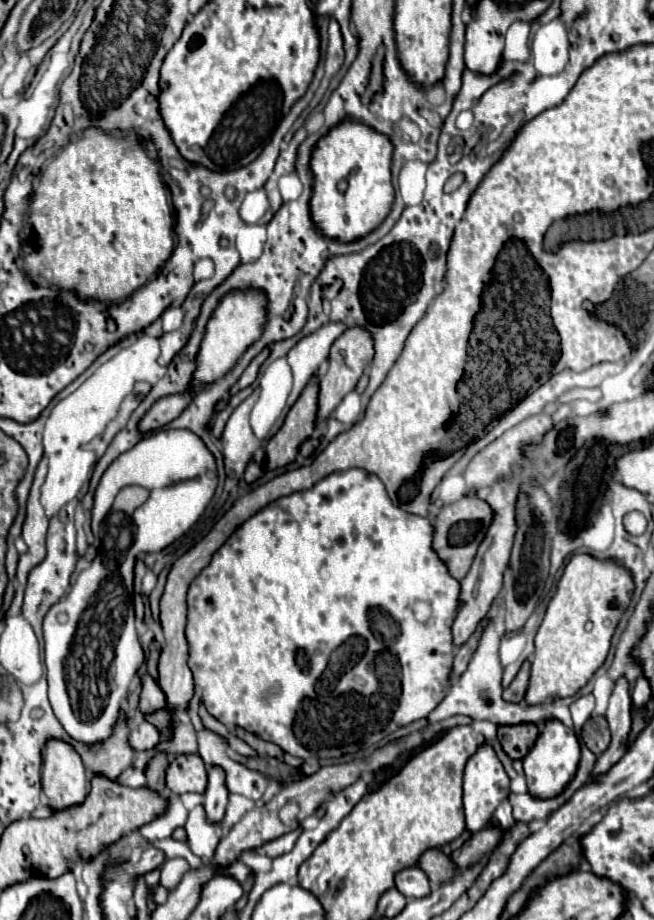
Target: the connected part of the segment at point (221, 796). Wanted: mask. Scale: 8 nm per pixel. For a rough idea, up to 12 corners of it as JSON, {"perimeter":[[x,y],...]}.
{"perimeter":[[207,765],[203,807],[209,821],[221,821],[227,807],[225,771]]}

